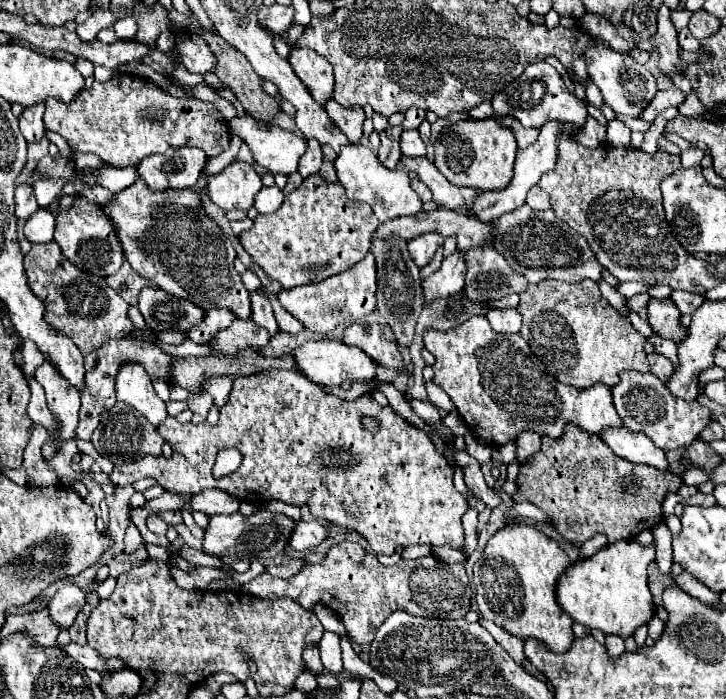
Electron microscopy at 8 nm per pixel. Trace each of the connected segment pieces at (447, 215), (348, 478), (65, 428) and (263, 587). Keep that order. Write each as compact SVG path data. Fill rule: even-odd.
M450 209L420 211L412 217L396 217L382 223L374 237L386 237L386 233L396 233L402 239L414 239L426 233L438 233L442 237L456 237L458 249L470 249L470 245L490 243L490 223L480 223L480 219L466 217L464 213L454 213Z
M262 371L248 377L238 377L232 383L230 399L220 411L220 421L216 425L194 425L178 423L168 417L160 427L160 435L166 435L174 449L172 459L151 455L138 459L136 463L118 465L112 471L114 485L130 485L138 479L152 477L166 491L194 495L204 489L220 489L228 495L258 505L270 499L282 499L290 505L308 505L314 517L326 519L334 525L360 531L376 553L392 555L398 545L448 545L452 549L462 549L464 529L462 515L468 509L468 501L456 491L452 477L452 465L438 455L430 437L404 421L392 411L392 407L380 407L370 395L362 395L354 401L340 399L326 393L322 387L306 381L298 371ZM372 417L380 423L376 433L364 429L362 419ZM224 447L236 447L242 453L242 465L220 479L214 479L212 467L216 453Z
M48 359L36 369L34 379L44 387L48 407L62 423L60 437L52 437L54 441L62 443L74 437L74 429L78 425L78 409L80 409L80 391L70 385L56 369L56 365Z
M342 541L332 545L322 563L304 565L292 579L272 577L262 573L250 583L242 585L244 593L254 597L290 597L306 611L312 611L316 603L324 603L340 613L346 625L348 637L360 645L372 641L376 629L386 621L392 611L406 611L410 615L434 617L434 619L460 619L470 611L470 579L464 569L466 561L448 565L434 555L398 561L392 567L378 563L376 555L364 551L358 543Z

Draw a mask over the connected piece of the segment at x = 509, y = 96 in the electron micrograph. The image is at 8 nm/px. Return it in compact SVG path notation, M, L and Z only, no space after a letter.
M546 61L534 63L526 67L526 71L514 79L504 91L496 93L490 101L494 109L494 117L514 117L518 119L524 127L536 127L540 129L546 121L558 121L558 123L574 123L574 125L584 125L588 111L586 111L586 101L580 101L576 95L572 95L558 71L548 65Z

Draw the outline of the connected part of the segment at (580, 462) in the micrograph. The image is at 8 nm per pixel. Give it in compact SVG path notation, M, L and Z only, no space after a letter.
M568 425L562 439L542 437L542 449L520 465L516 485L518 491L510 497L512 501L530 501L540 507L552 527L570 545L580 547L598 533L606 535L608 543L614 543L634 539L644 529L654 529L662 521L664 497L676 493L682 479L672 471L630 463L610 453L610 447L598 435Z

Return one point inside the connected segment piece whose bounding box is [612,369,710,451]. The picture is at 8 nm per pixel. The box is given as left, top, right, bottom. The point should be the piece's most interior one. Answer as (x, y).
(645, 406)

